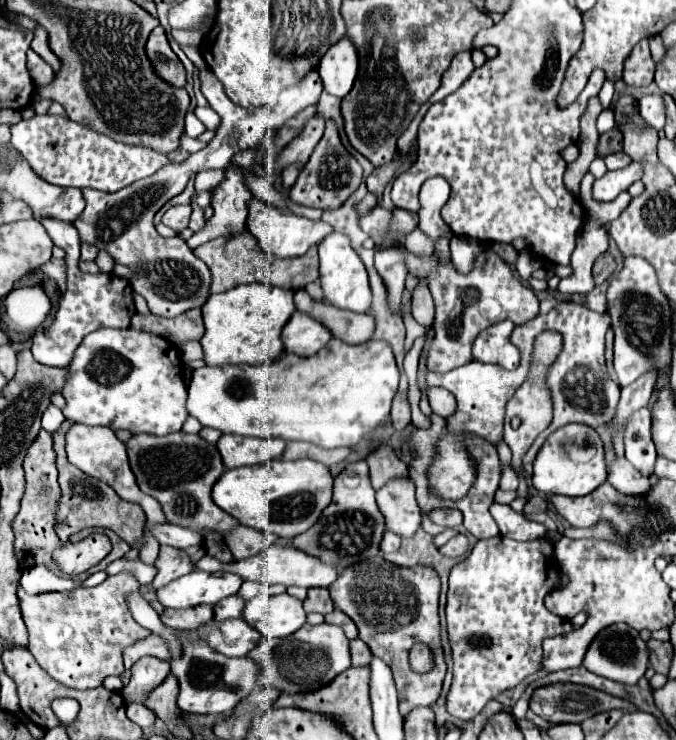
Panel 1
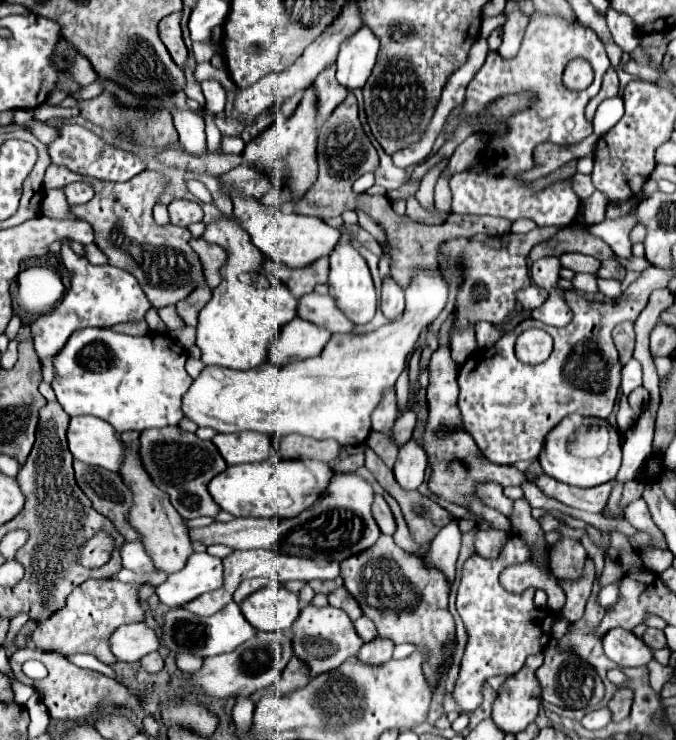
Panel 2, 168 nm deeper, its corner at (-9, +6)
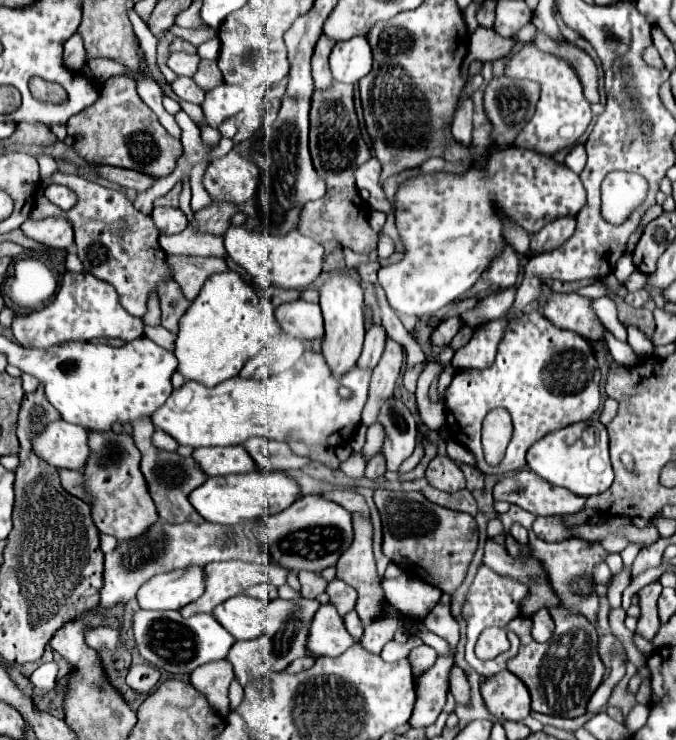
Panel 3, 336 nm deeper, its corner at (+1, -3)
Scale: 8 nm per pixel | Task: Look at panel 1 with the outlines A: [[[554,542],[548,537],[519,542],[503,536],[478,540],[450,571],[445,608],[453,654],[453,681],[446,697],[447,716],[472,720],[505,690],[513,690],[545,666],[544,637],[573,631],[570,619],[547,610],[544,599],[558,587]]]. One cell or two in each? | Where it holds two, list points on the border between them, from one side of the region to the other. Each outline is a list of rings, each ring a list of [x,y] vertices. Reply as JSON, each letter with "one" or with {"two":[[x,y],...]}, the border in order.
{"A":"one"}

